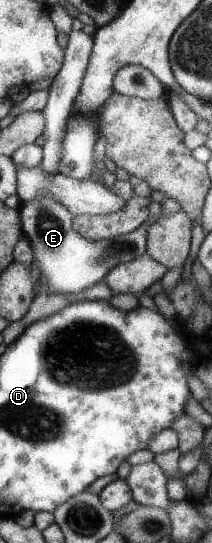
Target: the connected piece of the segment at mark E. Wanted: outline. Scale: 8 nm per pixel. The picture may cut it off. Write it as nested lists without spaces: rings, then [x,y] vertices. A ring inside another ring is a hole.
[[[42,195],[39,198],[33,199],[31,202],[21,203],[21,206],[18,209],[20,211],[20,219],[21,219],[21,226],[22,226],[22,230],[23,230],[23,235],[25,237],[27,237],[27,239],[29,240],[29,242],[31,244],[32,251],[33,251],[33,254],[34,254],[34,260],[37,261],[38,269],[40,270],[40,274],[46,278],[45,282],[47,282],[47,284],[50,286],[50,288],[54,292],[57,292],[57,293],[58,292],[59,293],[61,292],[63,294],[69,294],[69,292],[81,292],[81,290],[85,290],[85,288],[89,288],[89,286],[93,286],[93,284],[97,284],[97,282],[103,281],[104,278],[107,276],[107,274],[109,274],[109,272],[111,272],[111,270],[113,270],[113,268],[115,268],[117,265],[120,265],[121,263],[126,263],[126,262],[132,261],[134,258],[137,258],[138,256],[141,256],[146,251],[146,249],[147,249],[147,238],[146,238],[146,236],[147,236],[147,231],[148,231],[149,224],[151,224],[157,217],[160,217],[160,216],[163,216],[163,215],[166,215],[166,214],[169,214],[169,213],[175,213],[175,212],[178,212],[178,211],[180,211],[182,209],[181,208],[181,205],[174,198],[167,198],[164,202],[161,203],[161,205],[162,205],[162,213],[159,216],[149,215],[148,216],[148,219],[143,224],[141,224],[141,226],[139,228],[136,228],[134,231],[125,233],[124,235],[114,236],[113,238],[110,238],[109,240],[98,240],[98,241],[94,241],[94,240],[85,238],[84,236],[81,236],[81,234],[79,234],[73,228],[74,214],[64,204],[61,204],[60,202],[57,202],[56,199],[54,199],[50,195],[48,195],[47,197],[45,197],[44,195]]]

